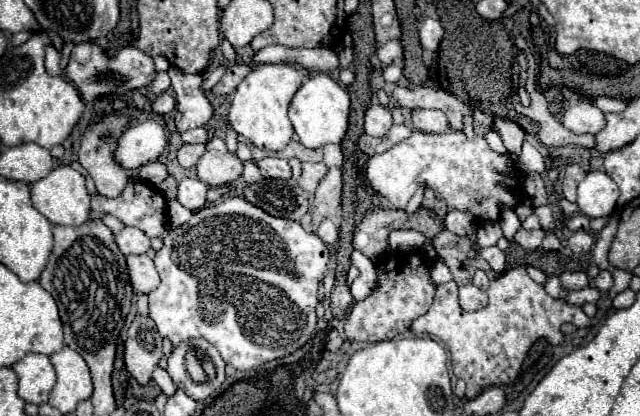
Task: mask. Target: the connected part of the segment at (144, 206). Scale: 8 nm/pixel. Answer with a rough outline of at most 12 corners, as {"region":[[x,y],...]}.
{"region":[[130,180],[118,198],[92,196],[148,238],[168,232],[164,196]]}

